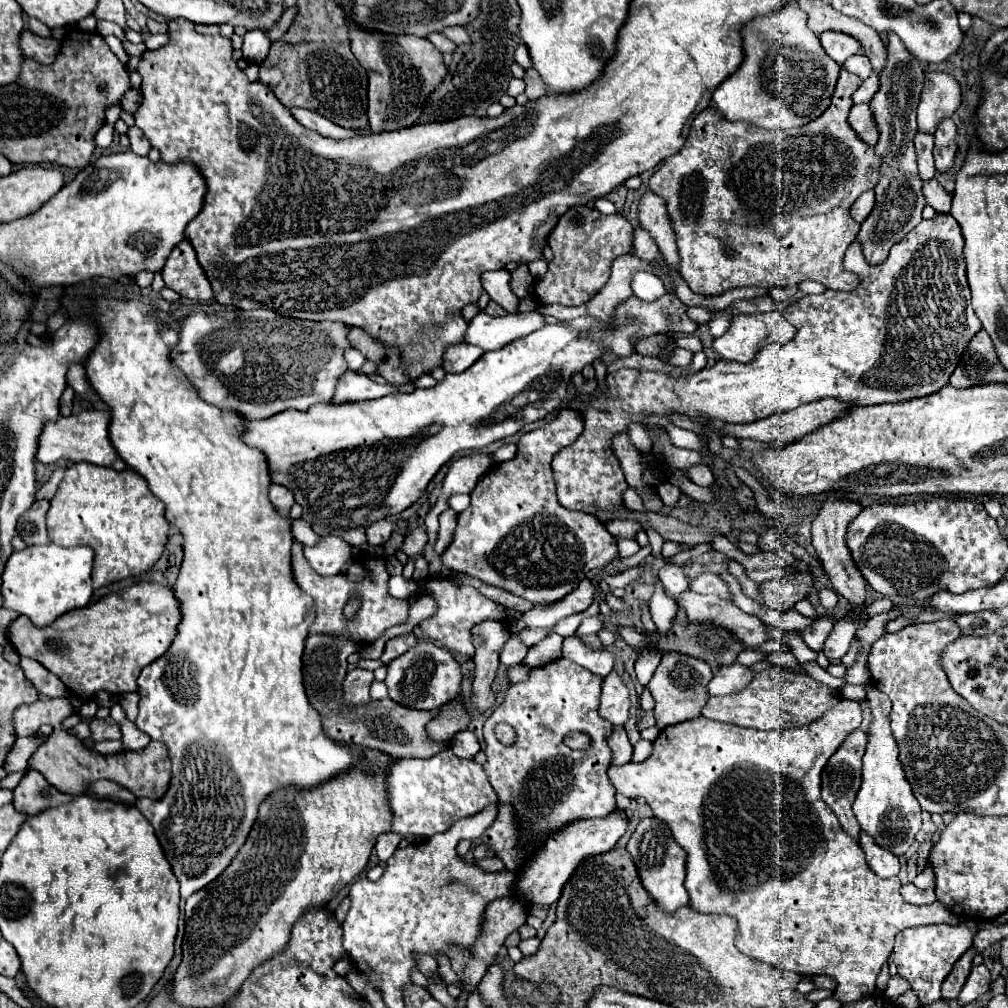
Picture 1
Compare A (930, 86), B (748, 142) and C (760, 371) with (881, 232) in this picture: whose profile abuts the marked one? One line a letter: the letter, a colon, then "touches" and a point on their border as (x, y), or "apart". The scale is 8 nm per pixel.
A: touches (918, 102)
B: touches (875, 152)
C: touches (889, 249)

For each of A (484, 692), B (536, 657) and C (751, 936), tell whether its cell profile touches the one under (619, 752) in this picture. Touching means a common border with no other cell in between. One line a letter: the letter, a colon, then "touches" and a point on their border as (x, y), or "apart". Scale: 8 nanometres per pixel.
A: apart
B: apart
C: touches (620, 764)

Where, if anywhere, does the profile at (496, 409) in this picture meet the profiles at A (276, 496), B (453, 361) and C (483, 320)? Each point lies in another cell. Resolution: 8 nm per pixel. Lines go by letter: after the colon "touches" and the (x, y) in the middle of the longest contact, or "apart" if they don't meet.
A: touches (287, 488)
B: touches (466, 368)
C: touches (515, 339)

